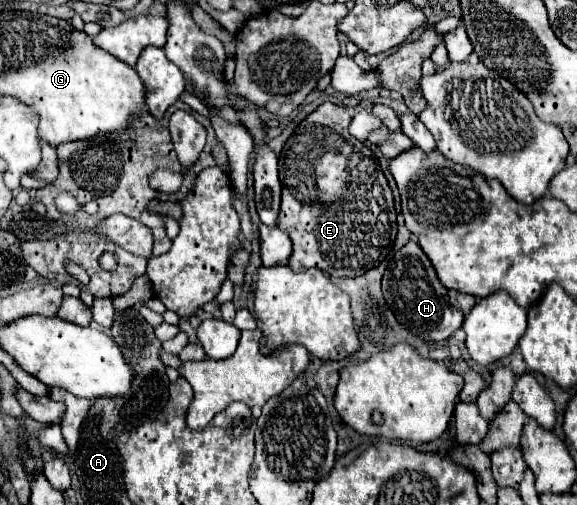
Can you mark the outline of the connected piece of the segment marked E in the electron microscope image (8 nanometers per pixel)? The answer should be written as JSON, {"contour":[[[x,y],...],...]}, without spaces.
{"contour":[[[332,102],[320,104],[312,114],[308,114],[294,134],[286,140],[280,152],[280,182],[282,182],[282,208],[278,216],[278,226],[290,236],[294,248],[290,256],[290,268],[294,272],[304,272],[308,268],[320,268],[330,276],[352,278],[360,276],[368,268],[374,268],[382,260],[378,256],[388,256],[398,234],[396,210],[392,190],[380,164],[370,146],[356,140],[350,132],[352,112],[336,106]]]}

